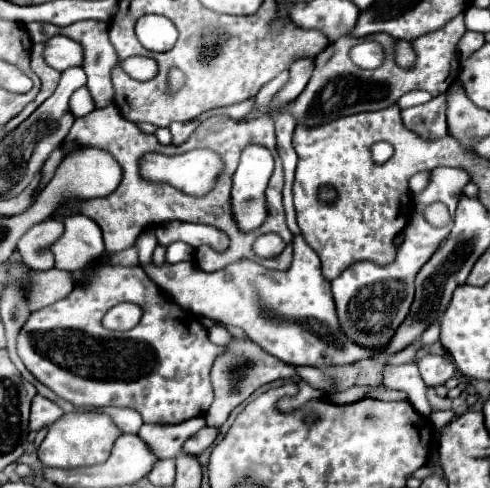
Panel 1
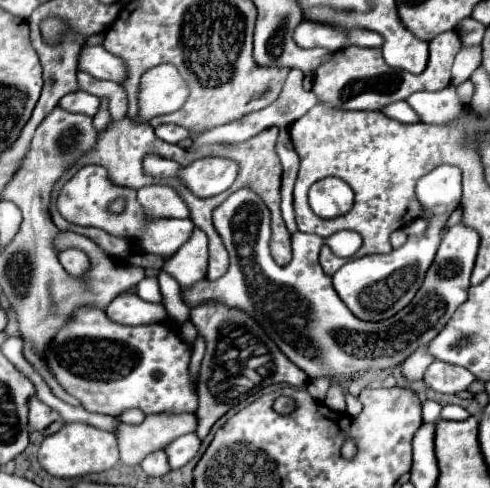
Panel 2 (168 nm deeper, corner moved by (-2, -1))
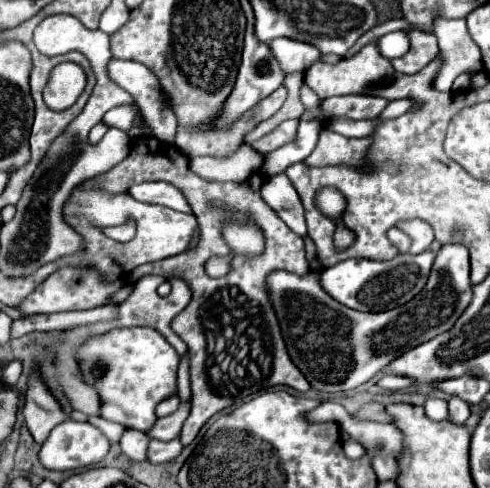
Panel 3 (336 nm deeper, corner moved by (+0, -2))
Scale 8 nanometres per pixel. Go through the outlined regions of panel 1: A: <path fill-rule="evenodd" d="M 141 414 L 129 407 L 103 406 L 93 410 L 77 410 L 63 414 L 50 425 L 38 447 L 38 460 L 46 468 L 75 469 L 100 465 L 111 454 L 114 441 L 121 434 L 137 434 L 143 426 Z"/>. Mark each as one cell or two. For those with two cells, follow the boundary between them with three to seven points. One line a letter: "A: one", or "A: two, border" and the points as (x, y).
A: two, border (92, 411), (106, 414), (122, 433)

